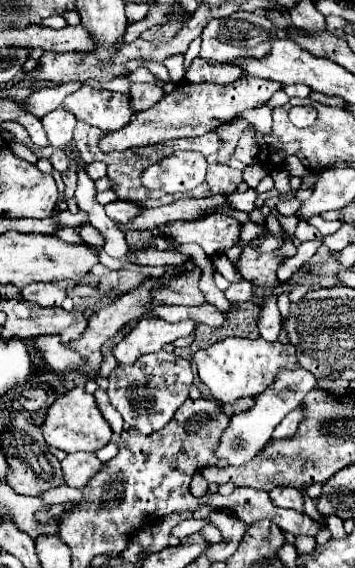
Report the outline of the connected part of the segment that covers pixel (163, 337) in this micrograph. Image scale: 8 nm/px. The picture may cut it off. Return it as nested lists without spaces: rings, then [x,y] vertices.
[[[154,316],[140,318],[132,328],[132,332],[126,334],[120,344],[114,346],[114,356],[118,364],[132,364],[142,354],[158,352],[162,350],[164,344],[170,344],[180,336],[190,336],[194,328],[196,328],[194,320],[166,322]]]

